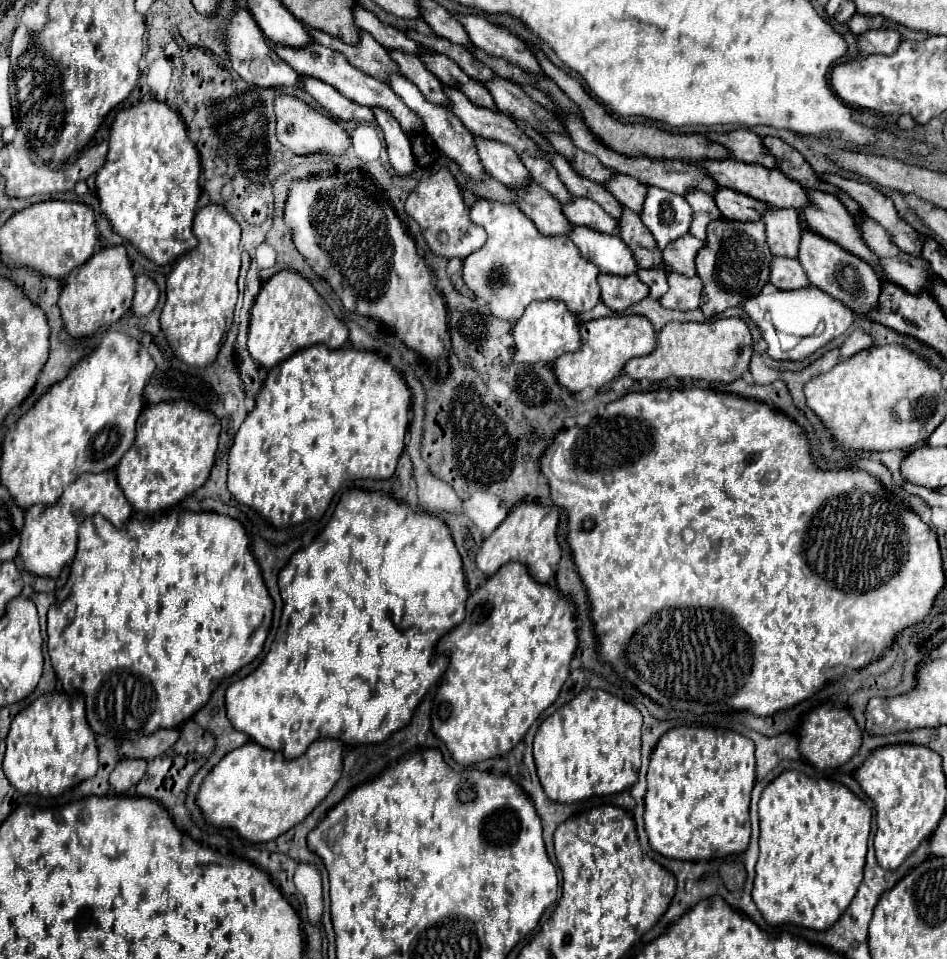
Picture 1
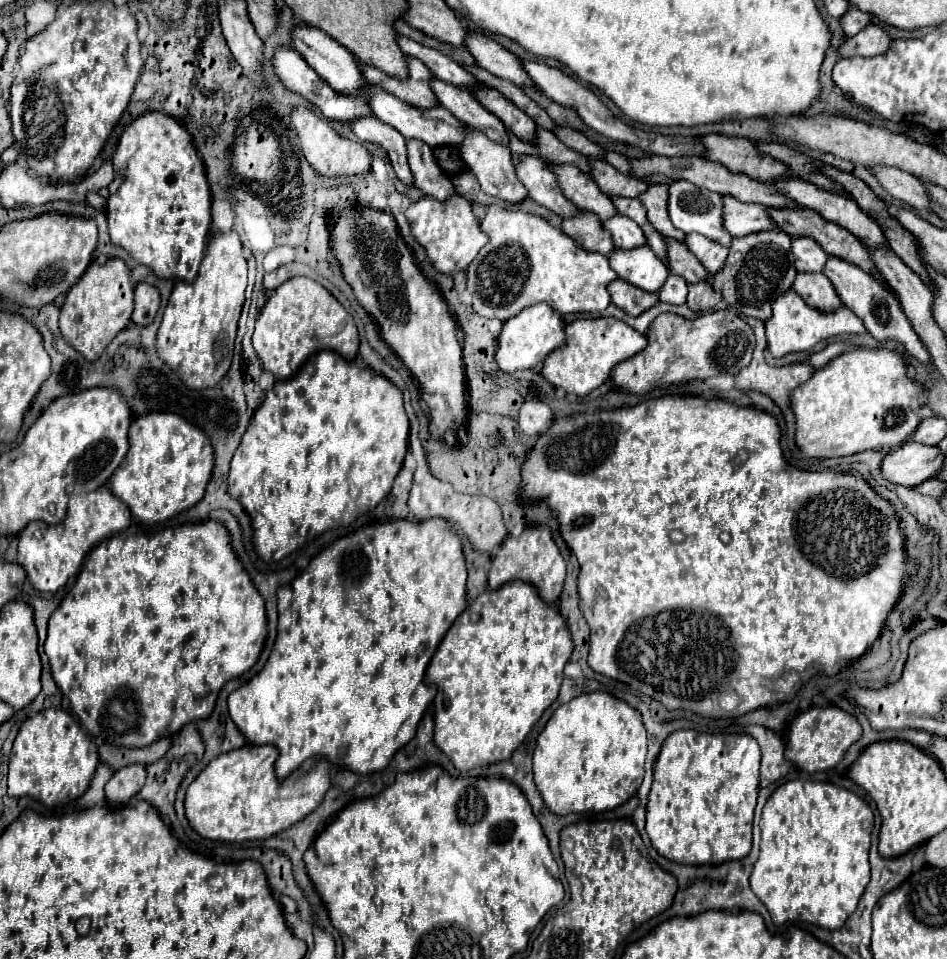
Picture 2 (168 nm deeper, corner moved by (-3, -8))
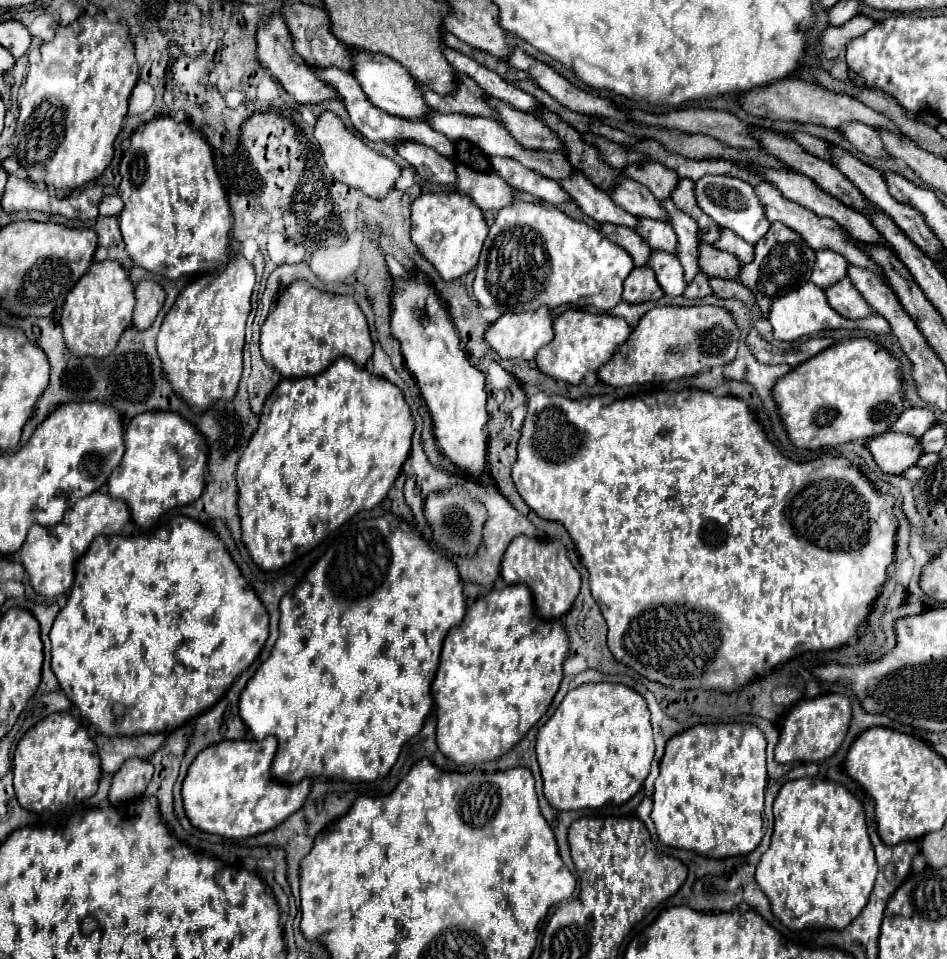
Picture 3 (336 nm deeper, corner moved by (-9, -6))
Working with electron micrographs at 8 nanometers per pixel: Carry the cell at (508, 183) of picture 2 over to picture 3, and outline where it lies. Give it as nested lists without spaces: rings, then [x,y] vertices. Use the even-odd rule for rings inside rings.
[[[490,156],[488,162],[492,166],[492,172],[496,172],[514,190],[528,192],[550,204],[568,202],[568,196],[564,196],[564,190],[560,188],[560,184],[556,184],[556,180],[548,180],[548,178],[540,176],[538,172],[524,168],[522,164],[516,164],[516,160],[510,160],[510,158],[492,158]]]

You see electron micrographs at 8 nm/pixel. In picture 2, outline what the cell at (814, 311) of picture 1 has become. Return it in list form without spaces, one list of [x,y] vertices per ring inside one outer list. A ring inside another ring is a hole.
[[[788,290],[784,296],[778,296],[772,304],[772,318],[766,320],[766,338],[768,338],[768,350],[774,358],[780,358],[788,352],[806,352],[812,350],[818,342],[824,338],[834,338],[840,334],[864,334],[866,326],[864,322],[846,306],[834,310],[832,314],[818,312],[810,308],[794,290]]]

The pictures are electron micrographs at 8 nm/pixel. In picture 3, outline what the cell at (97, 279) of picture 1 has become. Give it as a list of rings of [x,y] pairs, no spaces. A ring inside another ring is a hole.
[[[116,260],[94,262],[92,268],[76,282],[76,286],[66,296],[60,316],[64,342],[78,356],[104,358],[116,348],[122,332],[132,326],[132,312],[134,284],[130,282],[128,272],[120,264],[116,264]]]

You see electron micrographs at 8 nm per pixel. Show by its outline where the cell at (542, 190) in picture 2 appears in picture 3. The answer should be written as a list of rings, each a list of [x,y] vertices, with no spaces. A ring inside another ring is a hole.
[[[572,172],[568,178],[558,180],[558,184],[564,188],[564,192],[568,192],[568,196],[578,204],[578,208],[592,220],[636,228],[638,218],[620,210],[620,206],[612,204],[610,196],[604,190],[592,186],[582,172]]]

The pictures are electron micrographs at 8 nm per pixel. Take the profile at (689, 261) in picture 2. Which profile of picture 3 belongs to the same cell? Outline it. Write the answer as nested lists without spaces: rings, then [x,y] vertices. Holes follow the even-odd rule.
[[[700,244],[698,252],[700,252],[698,266],[708,278],[722,278],[722,280],[736,278],[736,272],[740,268],[740,262],[736,260],[736,256],[728,252],[720,252],[710,244]]]

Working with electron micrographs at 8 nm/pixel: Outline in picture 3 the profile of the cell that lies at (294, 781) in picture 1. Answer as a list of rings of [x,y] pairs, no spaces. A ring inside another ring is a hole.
[[[268,736],[260,742],[238,740],[214,744],[202,750],[188,768],[182,784],[182,798],[186,814],[194,828],[224,838],[250,838],[268,832],[296,814],[312,788],[312,778],[300,784],[282,784],[272,778],[272,760],[278,742]]]

